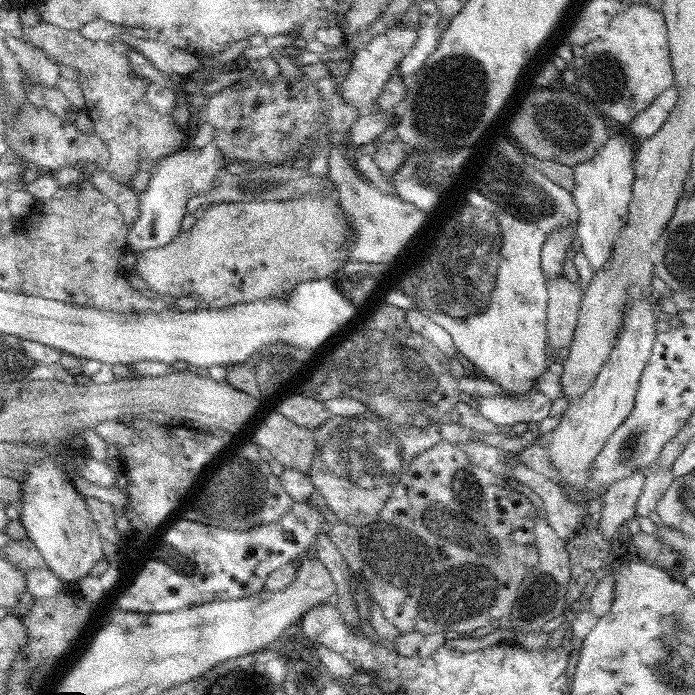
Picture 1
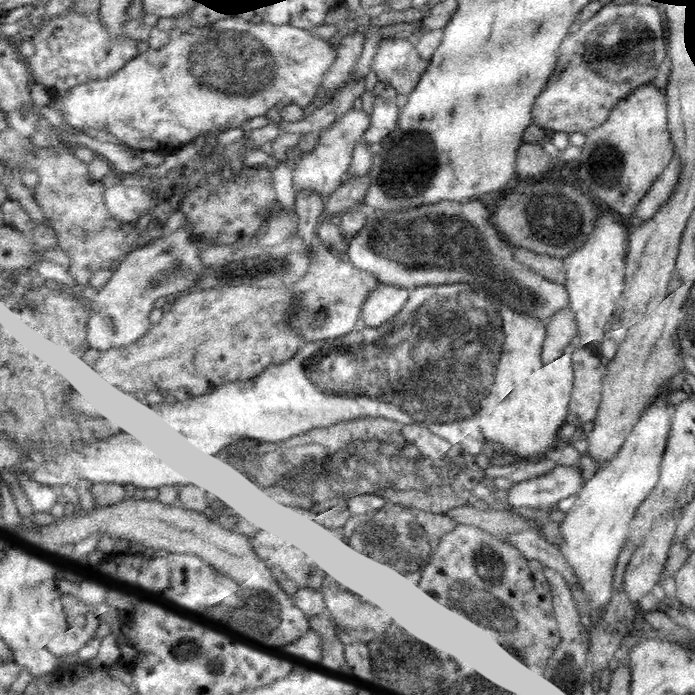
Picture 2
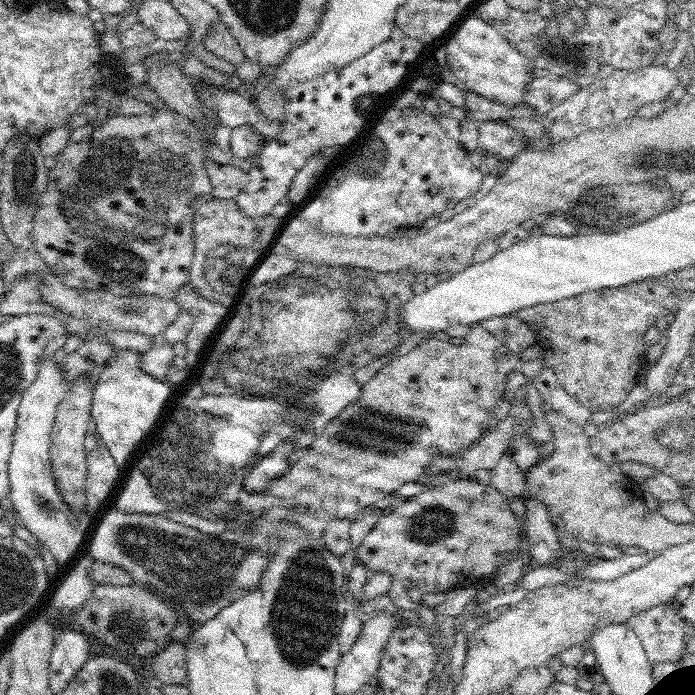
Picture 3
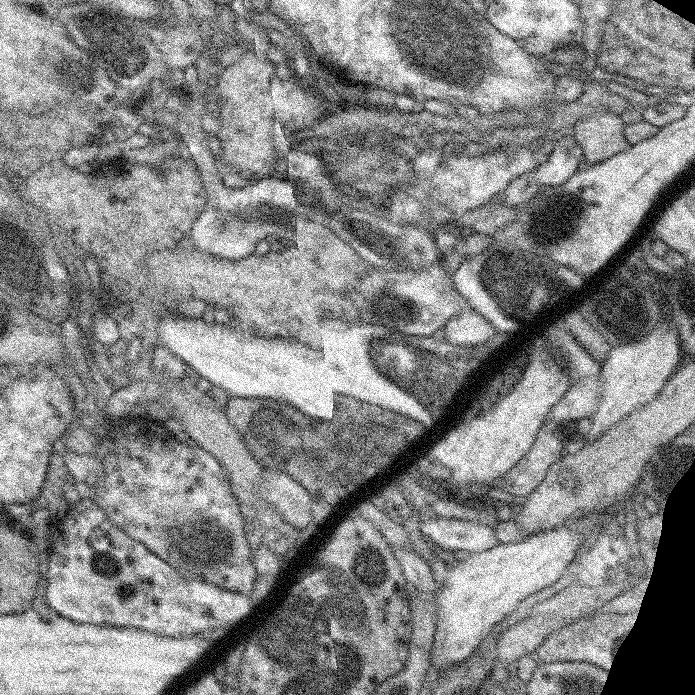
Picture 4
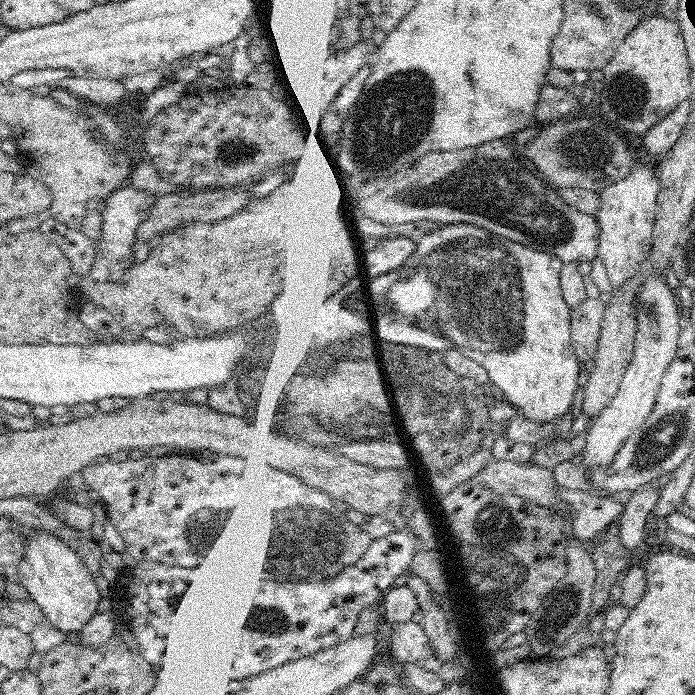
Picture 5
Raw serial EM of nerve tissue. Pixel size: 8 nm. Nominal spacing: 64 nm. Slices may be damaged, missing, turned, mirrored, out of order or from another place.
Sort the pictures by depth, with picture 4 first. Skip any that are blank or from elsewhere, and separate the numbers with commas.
4, 2, 1, 5, 3

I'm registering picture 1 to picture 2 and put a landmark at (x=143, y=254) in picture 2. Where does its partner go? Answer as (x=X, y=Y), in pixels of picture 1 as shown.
(x=179, y=157)

